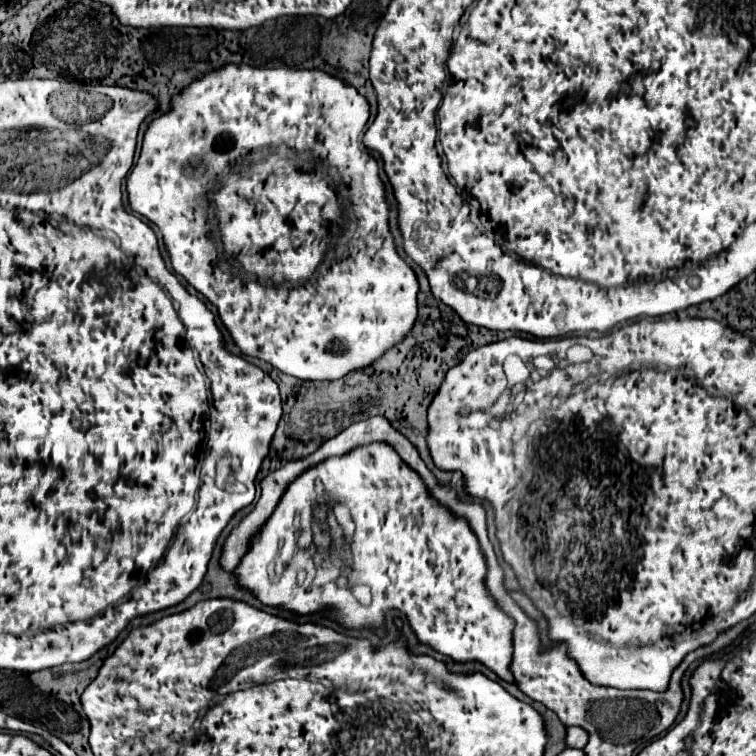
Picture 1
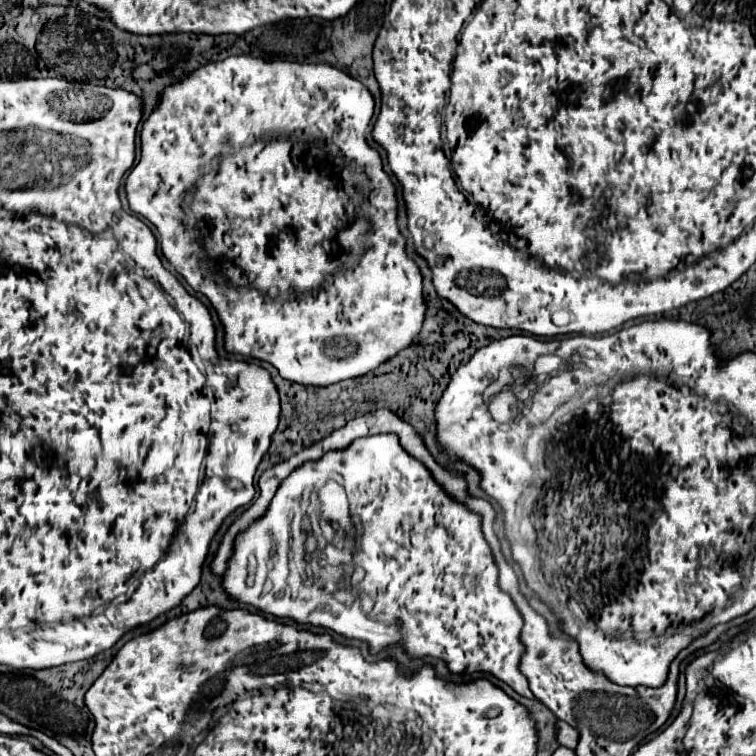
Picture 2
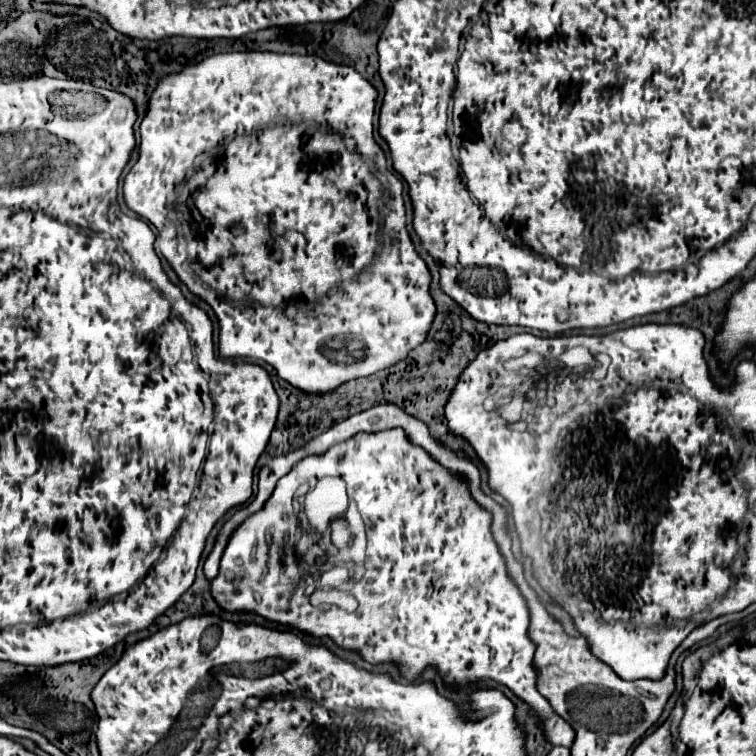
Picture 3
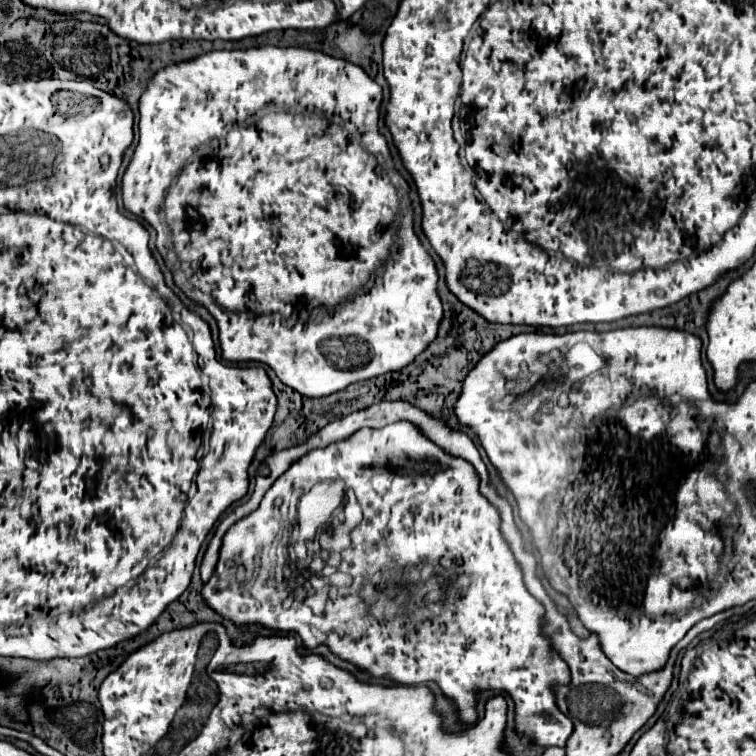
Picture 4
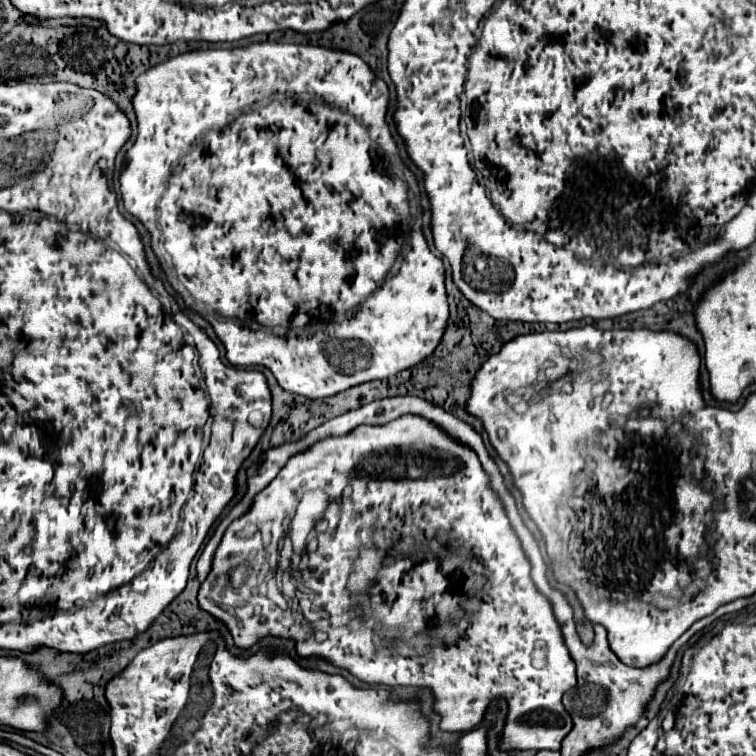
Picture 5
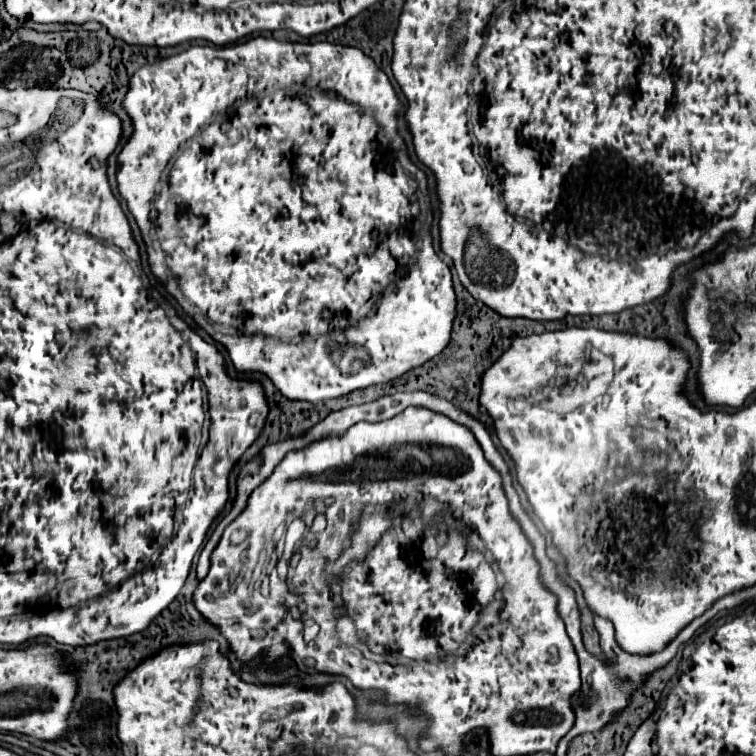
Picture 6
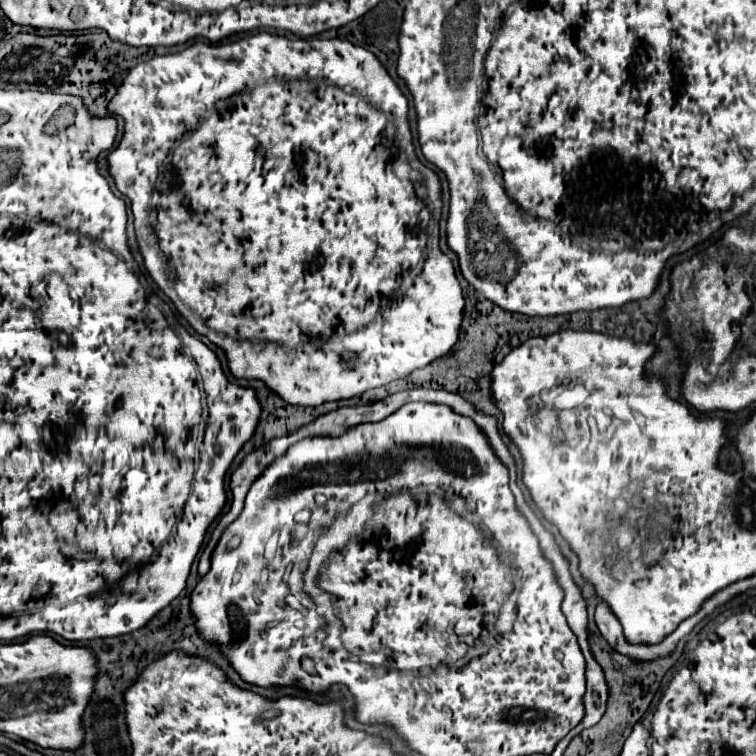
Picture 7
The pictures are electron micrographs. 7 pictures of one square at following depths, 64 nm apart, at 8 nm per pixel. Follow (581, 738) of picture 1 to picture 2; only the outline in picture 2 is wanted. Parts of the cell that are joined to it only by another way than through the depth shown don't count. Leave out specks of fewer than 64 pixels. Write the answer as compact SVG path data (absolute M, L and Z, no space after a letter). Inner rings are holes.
M558 720L556 722L556 740L558 740L558 744L562 744L566 748L576 748L576 744L578 744L578 730L572 728L570 724Z

